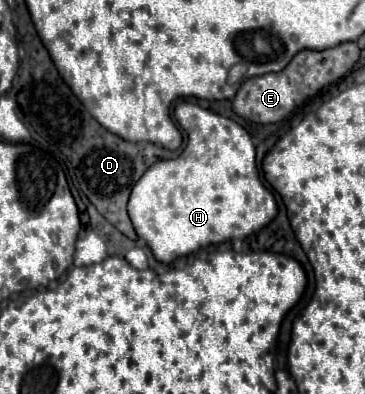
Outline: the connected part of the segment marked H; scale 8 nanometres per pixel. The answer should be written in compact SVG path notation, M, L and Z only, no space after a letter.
M181 102L175 106L175 120L183 124L183 130L189 136L187 148L175 160L159 160L153 164L131 190L127 206L137 236L149 244L159 262L173 262L179 256L193 254L211 244L221 244L235 238L243 240L263 230L277 216L277 202L259 178L255 146L243 126L191 102Z

